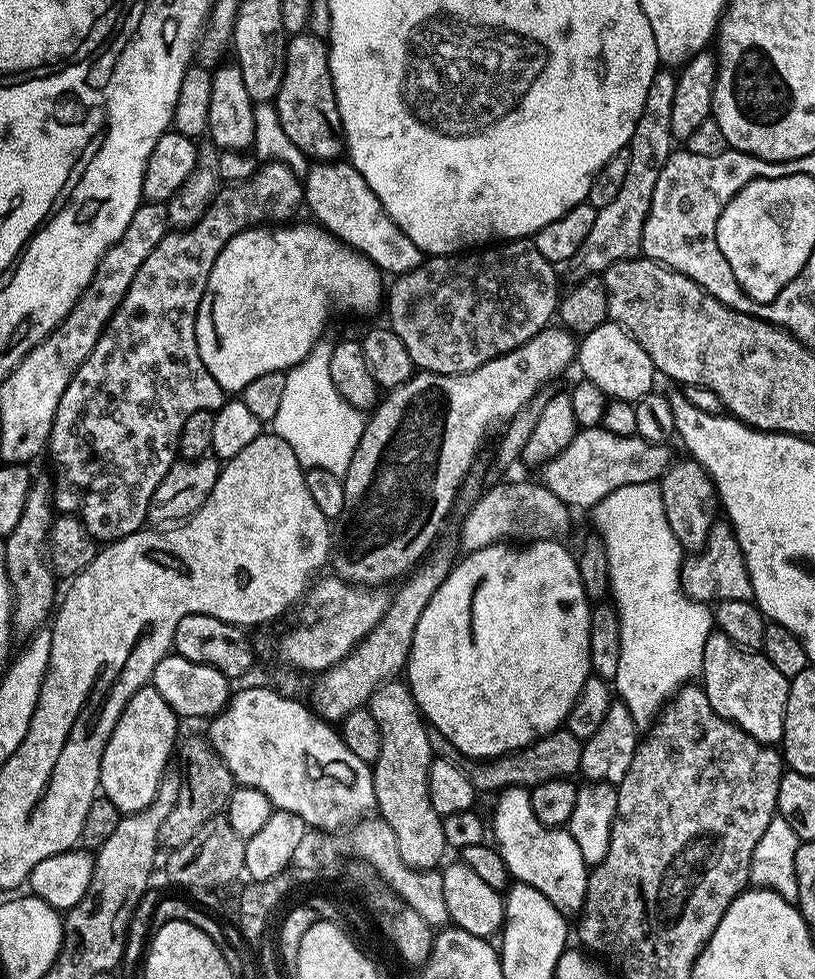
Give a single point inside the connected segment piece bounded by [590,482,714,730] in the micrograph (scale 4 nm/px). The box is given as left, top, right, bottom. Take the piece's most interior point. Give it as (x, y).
(663, 631)

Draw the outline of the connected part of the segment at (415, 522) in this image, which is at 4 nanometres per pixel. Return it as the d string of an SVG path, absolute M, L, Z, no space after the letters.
M549 326L538 334L534 334L534 338L530 338L522 346L518 346L514 350L510 350L506 354L502 354L498 358L494 358L490 362L486 362L482 366L478 366L478 370L473 372L463 372L462 374L434 374L433 372L417 371L406 382L402 382L402 386L391 389L377 403L376 407L371 409L370 415L367 417L364 425L364 433L361 441L358 442L357 449L354 450L352 459L350 459L349 469L346 470L342 477L344 489L346 490L346 506L342 506L342 514L340 519L335 521L334 535L332 538L332 551L330 553L330 568L335 575L342 580L347 580L350 584L362 584L365 586L388 586L391 580L399 581L421 563L429 555L428 547L436 540L436 535L440 532L440 527L444 524L444 519L448 516L448 511L455 505L458 500L460 486L466 477L473 471L472 463L476 460L476 455L480 452L480 447L484 444L484 439L488 436L488 431L497 424L503 425L511 416L518 414L518 410L522 410L522 406L526 406L526 402L530 402L530 398L534 398L534 394L538 394L541 390L553 382L552 379L567 366L568 363L575 361L578 356L578 340L573 333L569 332L563 326Z

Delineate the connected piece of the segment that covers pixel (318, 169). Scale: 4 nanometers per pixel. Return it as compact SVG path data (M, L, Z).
M339 159L313 163L302 176L302 183L304 204L312 211L311 219L319 227L331 232L341 243L361 252L381 273L409 272L424 263L425 253L414 246L406 234L402 234L394 218L390 218L382 202L378 202L374 190L366 186L366 178L358 174L351 162Z

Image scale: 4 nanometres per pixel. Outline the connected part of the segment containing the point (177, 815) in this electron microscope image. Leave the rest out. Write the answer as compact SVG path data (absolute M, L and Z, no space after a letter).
M203 735L188 736L179 741L178 764L182 769L182 779L178 790L178 802L174 802L174 810L162 822L160 844L171 850L190 842L211 816L221 815L228 807L228 799L234 789L234 781L230 770L222 762L222 758L214 750L214 746Z

